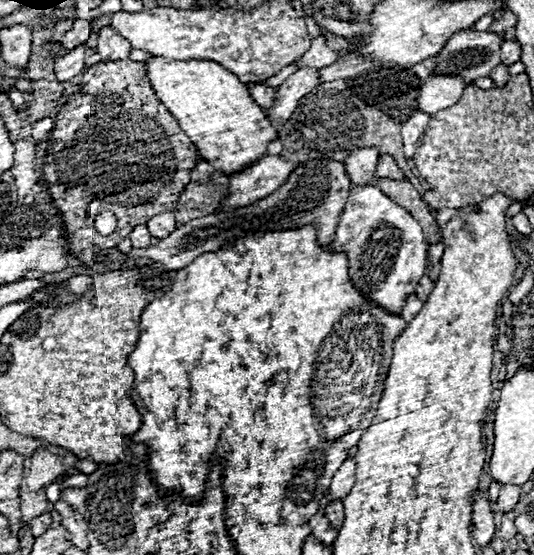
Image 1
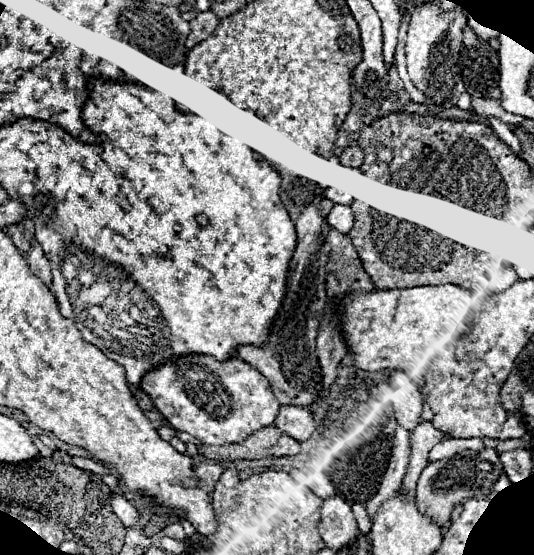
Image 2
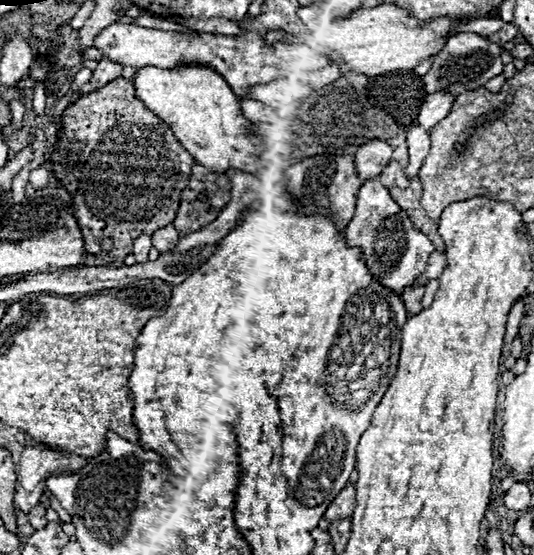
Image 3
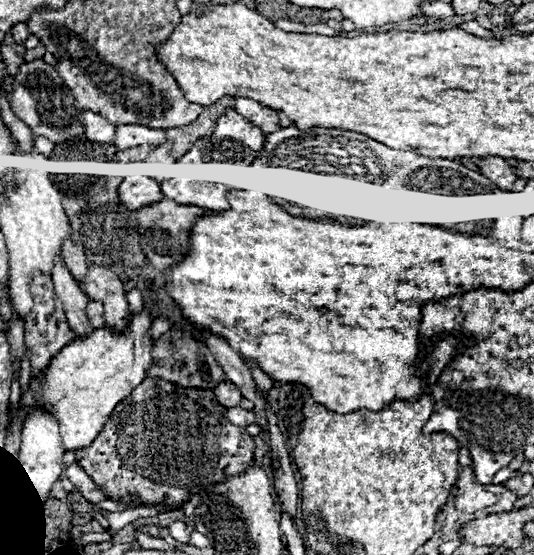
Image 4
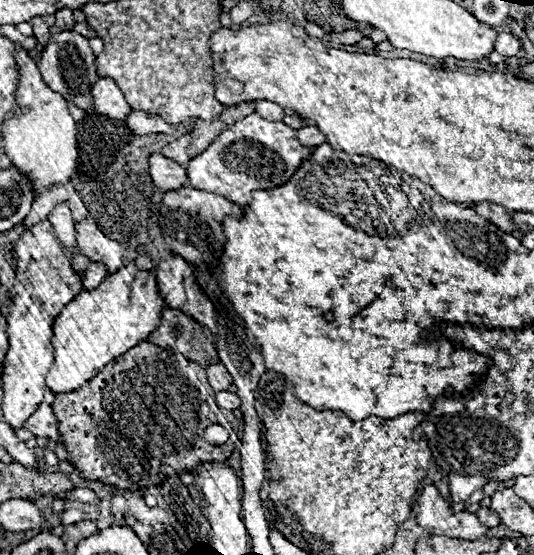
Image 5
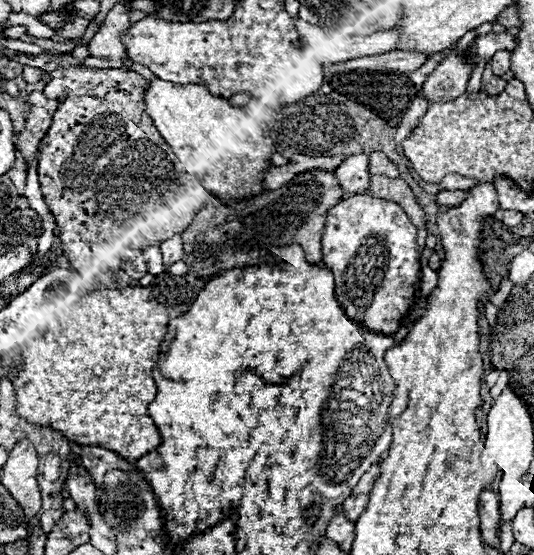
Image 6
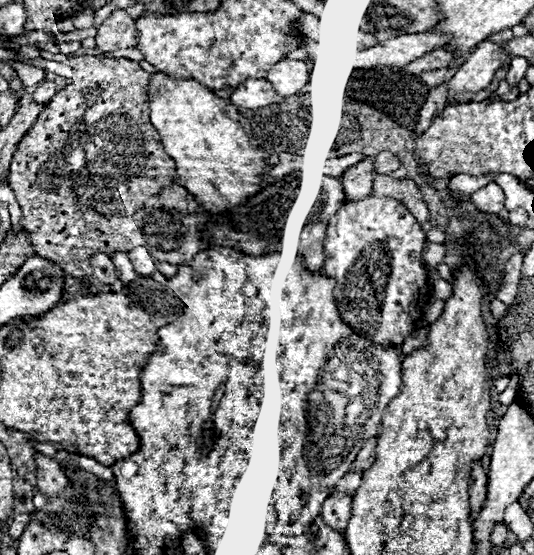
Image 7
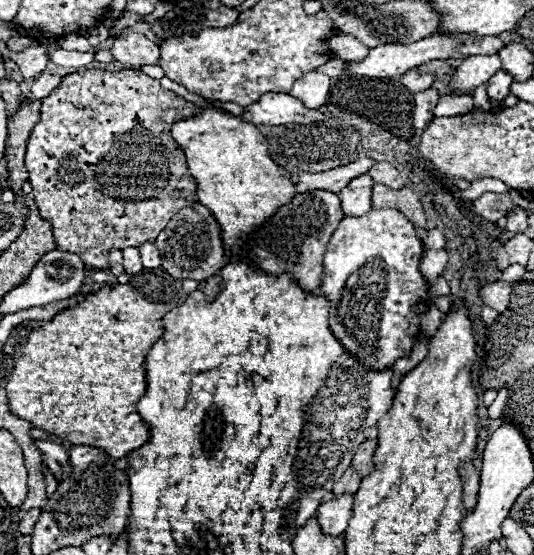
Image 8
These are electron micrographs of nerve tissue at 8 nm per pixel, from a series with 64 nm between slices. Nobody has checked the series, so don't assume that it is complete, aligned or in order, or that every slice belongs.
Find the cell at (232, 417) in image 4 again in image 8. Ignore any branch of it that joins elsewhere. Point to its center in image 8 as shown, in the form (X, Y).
(132, 261)

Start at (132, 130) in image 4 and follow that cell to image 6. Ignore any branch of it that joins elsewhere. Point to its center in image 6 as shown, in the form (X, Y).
(413, 118)

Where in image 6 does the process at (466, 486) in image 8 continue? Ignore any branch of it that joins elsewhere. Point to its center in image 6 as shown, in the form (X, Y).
(490, 505)

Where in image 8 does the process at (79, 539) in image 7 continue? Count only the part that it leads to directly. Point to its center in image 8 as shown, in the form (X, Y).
(97, 548)

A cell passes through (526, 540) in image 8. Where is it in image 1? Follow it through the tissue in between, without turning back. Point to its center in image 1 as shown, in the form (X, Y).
(509, 495)

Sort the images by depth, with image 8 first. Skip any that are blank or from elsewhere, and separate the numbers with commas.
8, 7, 6, 2, 1, 5, 3, 4

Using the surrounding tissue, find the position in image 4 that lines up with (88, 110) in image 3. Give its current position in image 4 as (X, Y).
(113, 487)

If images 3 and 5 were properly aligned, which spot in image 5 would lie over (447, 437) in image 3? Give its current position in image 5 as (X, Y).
(443, 110)

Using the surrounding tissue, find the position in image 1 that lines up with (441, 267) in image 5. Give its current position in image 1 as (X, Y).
(285, 439)

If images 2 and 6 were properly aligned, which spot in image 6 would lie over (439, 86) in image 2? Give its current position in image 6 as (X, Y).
(27, 230)

